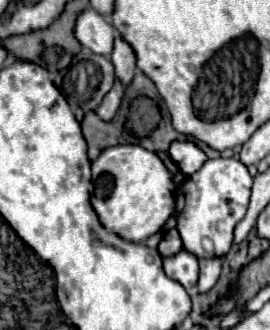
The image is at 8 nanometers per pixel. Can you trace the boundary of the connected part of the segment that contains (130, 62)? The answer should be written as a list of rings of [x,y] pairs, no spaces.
[[[116,34],[114,38],[114,50],[110,54],[110,60],[116,68],[116,78],[122,82],[122,86],[128,86],[134,72],[136,72],[136,56],[132,54],[132,48]]]

